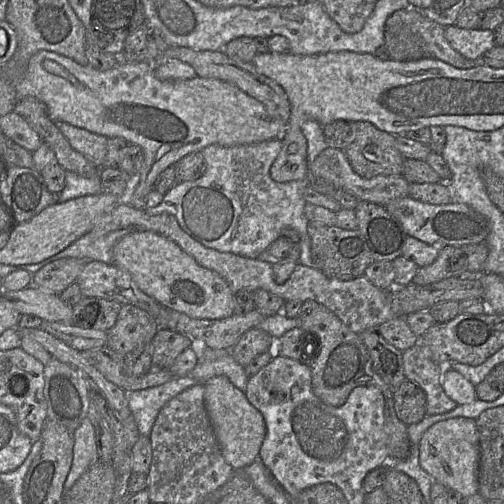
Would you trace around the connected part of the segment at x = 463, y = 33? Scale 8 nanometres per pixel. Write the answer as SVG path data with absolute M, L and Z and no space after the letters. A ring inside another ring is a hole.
M453 24L445 27L445 37L451 47L469 60L479 60L495 44L495 33L490 29L463 29Z

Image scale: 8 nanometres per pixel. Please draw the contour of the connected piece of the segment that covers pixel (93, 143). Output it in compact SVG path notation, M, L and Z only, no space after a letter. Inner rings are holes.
M55 122L70 145L97 167L104 166L108 138L66 122Z

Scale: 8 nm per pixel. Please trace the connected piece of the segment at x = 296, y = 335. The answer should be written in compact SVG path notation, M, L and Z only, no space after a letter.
M301 327L287 331L280 340L280 354L303 364L310 365L318 353L319 343Z

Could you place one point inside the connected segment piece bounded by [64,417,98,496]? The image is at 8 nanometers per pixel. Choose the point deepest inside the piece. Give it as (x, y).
(85, 454)

